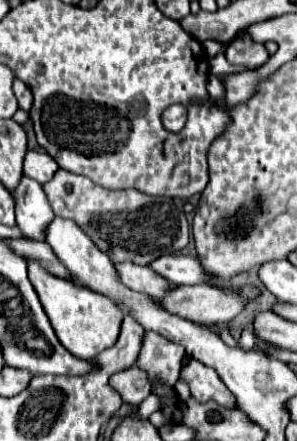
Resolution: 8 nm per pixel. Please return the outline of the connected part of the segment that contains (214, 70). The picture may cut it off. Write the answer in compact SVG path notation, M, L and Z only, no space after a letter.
M217 54L213 60L211 60L211 74L215 76L221 76L221 74L231 74L237 72L243 72L249 70L246 66L231 66L223 54Z

